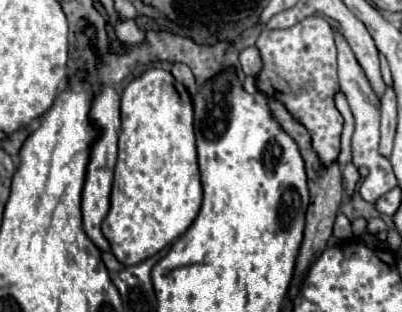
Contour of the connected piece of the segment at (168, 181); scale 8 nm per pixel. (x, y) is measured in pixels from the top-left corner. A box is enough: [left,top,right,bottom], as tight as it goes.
[101,68,203,266]

